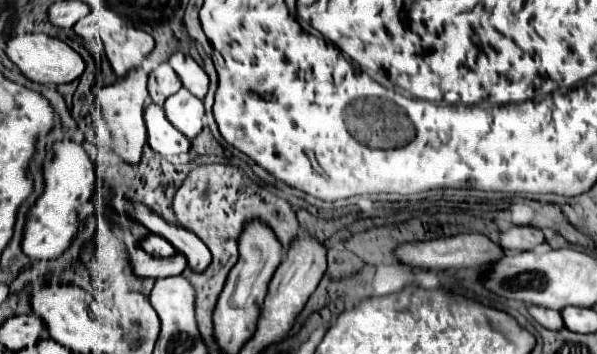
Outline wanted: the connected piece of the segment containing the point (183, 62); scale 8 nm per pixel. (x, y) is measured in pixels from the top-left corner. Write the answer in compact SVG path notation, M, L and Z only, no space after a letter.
M174 54L168 60L168 64L172 66L172 70L182 80L182 86L186 90L190 90L190 94L194 94L196 98L204 100L204 96L208 92L208 76L206 76L206 72L190 56L184 56L184 54Z

